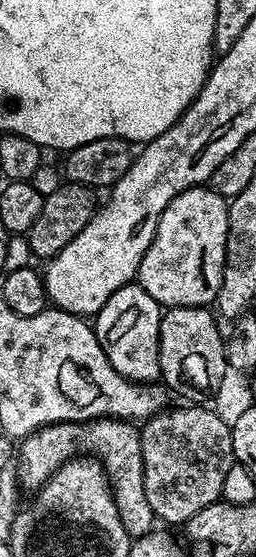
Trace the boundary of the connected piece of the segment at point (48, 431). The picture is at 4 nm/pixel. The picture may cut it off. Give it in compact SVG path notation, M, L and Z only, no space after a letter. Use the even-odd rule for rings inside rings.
M97 417L95 421L65 421L55 425L45 425L30 436L21 438L20 456L16 461L18 477L22 480L24 488L37 491L70 458L82 454L99 458L106 467L106 476L109 477L110 487L114 491L114 502L122 516L124 531L132 539L137 539L151 532L156 525L152 506L148 503L148 494L144 491L144 451L140 451L141 438L139 426L132 421L123 421L120 417Z

